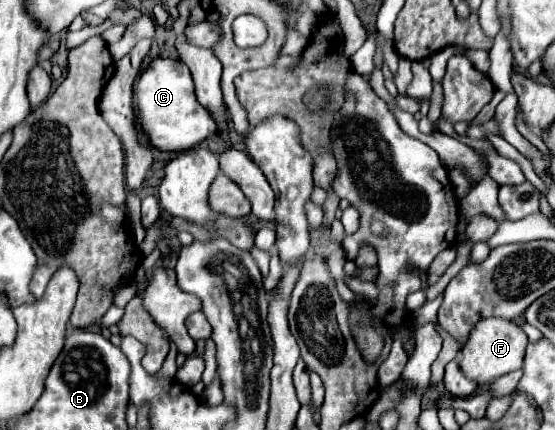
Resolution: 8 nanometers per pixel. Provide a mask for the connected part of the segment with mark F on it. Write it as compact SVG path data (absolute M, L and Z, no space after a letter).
M495 317L479 321L479 325L473 327L467 343L463 345L463 349L459 353L459 369L463 371L465 377L477 381L477 385L481 385L481 387L489 385L495 379L521 369L527 343L529 343L529 339L527 339L525 331L511 321L495 319Z

